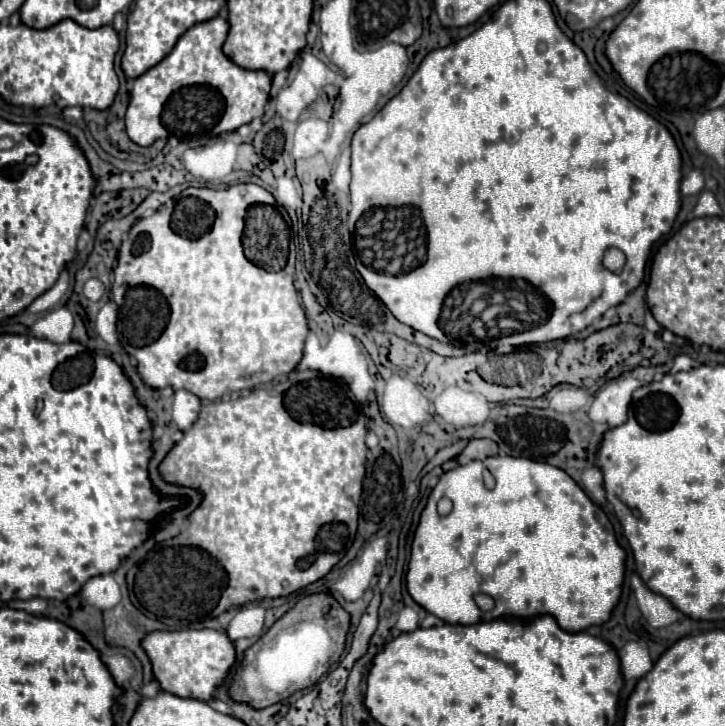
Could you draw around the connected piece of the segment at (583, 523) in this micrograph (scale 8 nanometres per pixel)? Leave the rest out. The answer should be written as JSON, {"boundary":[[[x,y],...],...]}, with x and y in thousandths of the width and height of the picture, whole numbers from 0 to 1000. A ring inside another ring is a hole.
{"boundary":[[[677,628],[669,636],[652,634],[614,650],[597,672],[572,733],[561,813],[575,832],[619,860],[658,860],[688,851],[732,854],[757,846],[777,868],[801,871],[843,851],[843,843],[857,824],[862,769],[862,758],[854,752],[837,708],[815,691],[782,650],[730,631]],[[669,642],[686,661],[680,675],[666,669]],[[611,683],[625,691],[619,711],[603,708],[603,691]],[[661,815],[674,818],[683,826],[683,837],[672,846],[655,832],[655,818]]]}

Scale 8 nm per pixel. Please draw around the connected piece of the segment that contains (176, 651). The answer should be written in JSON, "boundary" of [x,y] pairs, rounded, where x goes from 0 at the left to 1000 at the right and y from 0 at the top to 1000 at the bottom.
{"boundary":[[[277,865],[247,871],[208,871],[197,882],[197,893],[208,906],[211,928],[219,937],[222,948],[250,961],[291,964],[324,915],[324,887],[305,868]]]}

